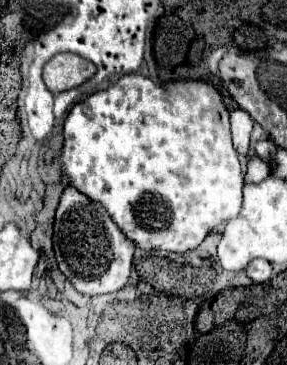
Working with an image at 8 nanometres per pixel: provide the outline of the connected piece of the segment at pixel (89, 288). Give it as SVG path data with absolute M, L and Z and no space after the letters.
M71 184L61 194L55 216L53 246L59 270L79 292L87 296L117 292L129 280L135 244L125 238L125 234L117 228L117 224L99 202L93 202Z

